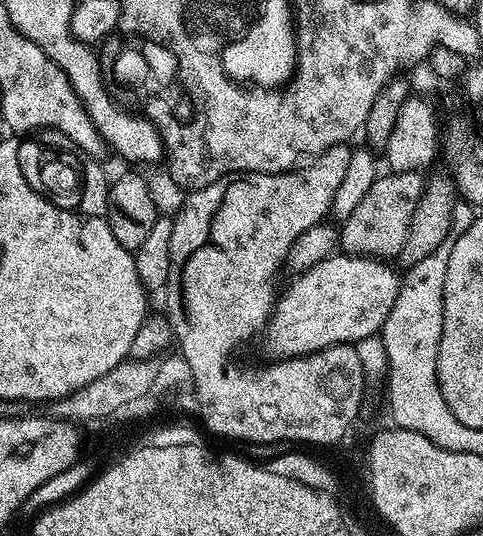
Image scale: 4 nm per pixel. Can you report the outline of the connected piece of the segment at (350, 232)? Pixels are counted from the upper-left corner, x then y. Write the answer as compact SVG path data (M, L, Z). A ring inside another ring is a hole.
M392 172L380 174L369 188L369 194L361 198L357 210L349 214L347 220L341 224L341 248L344 253L352 256L374 256L376 258L395 258L405 244L406 235L410 230L410 219L421 200L425 176L423 172Z

